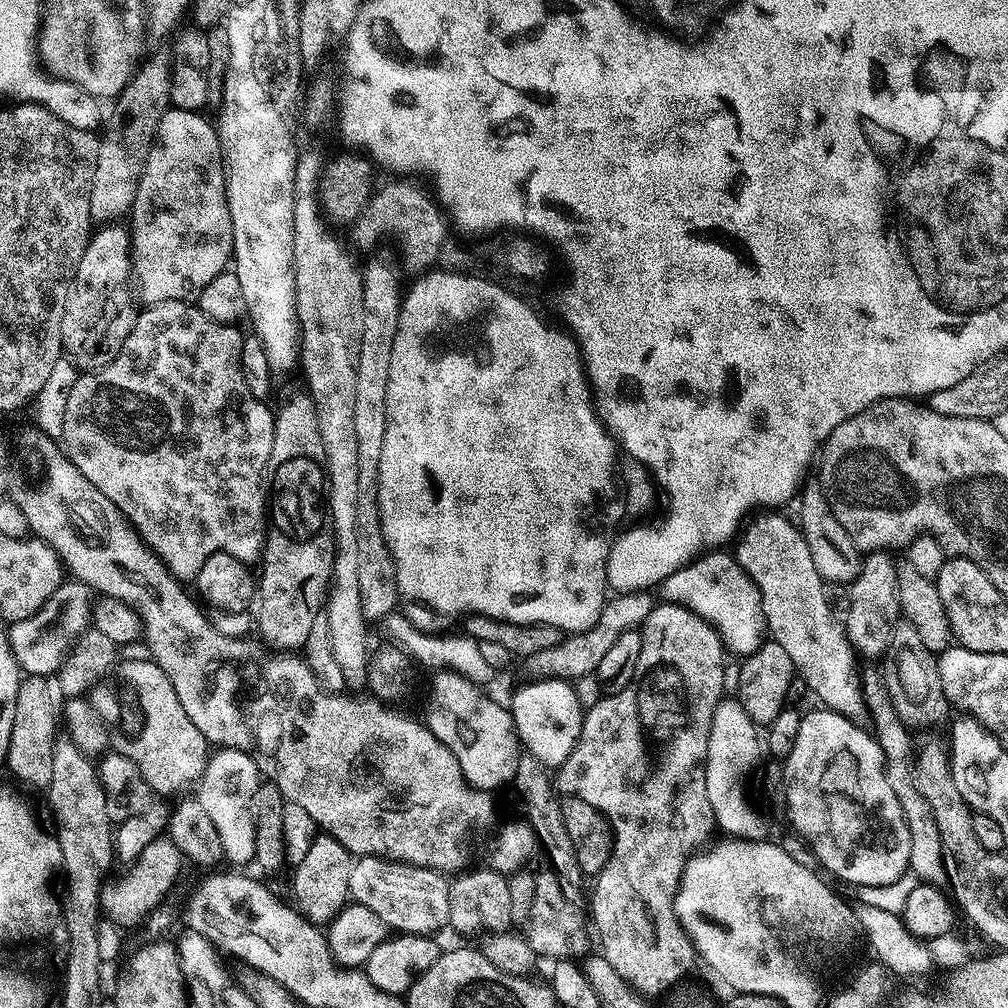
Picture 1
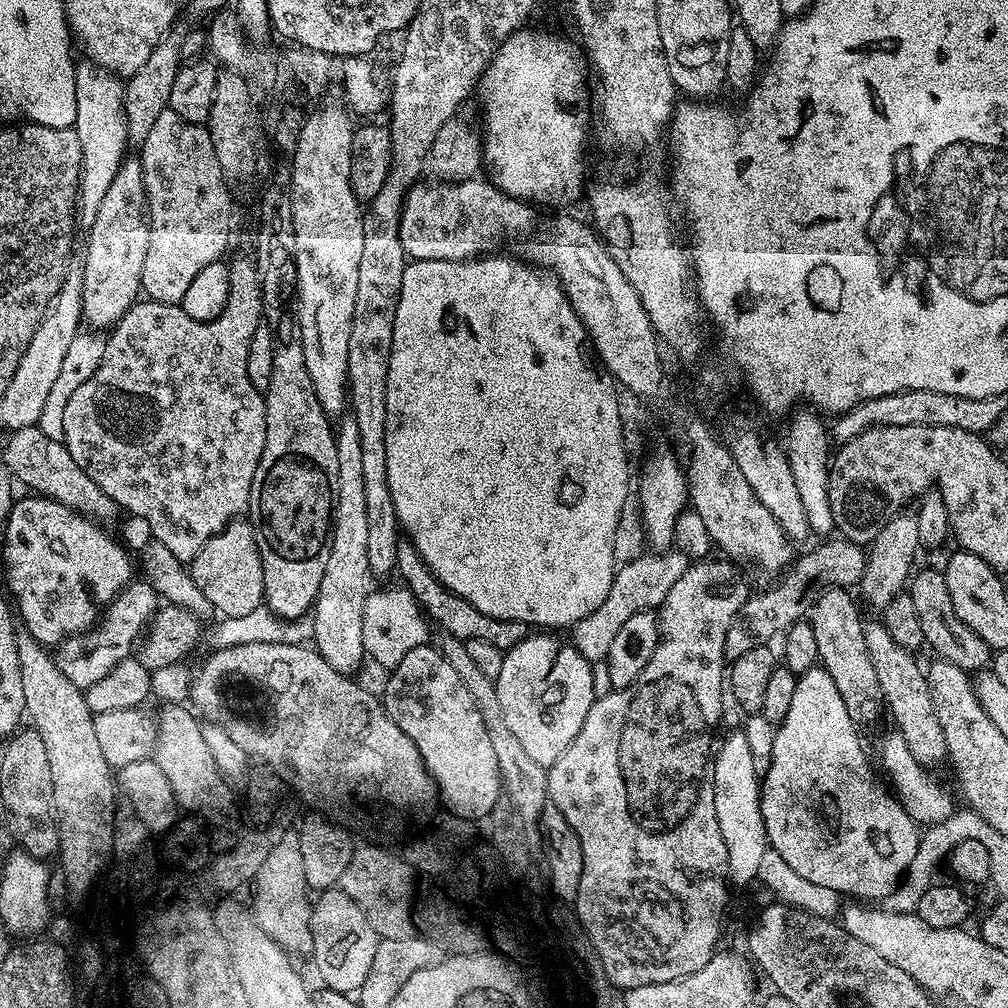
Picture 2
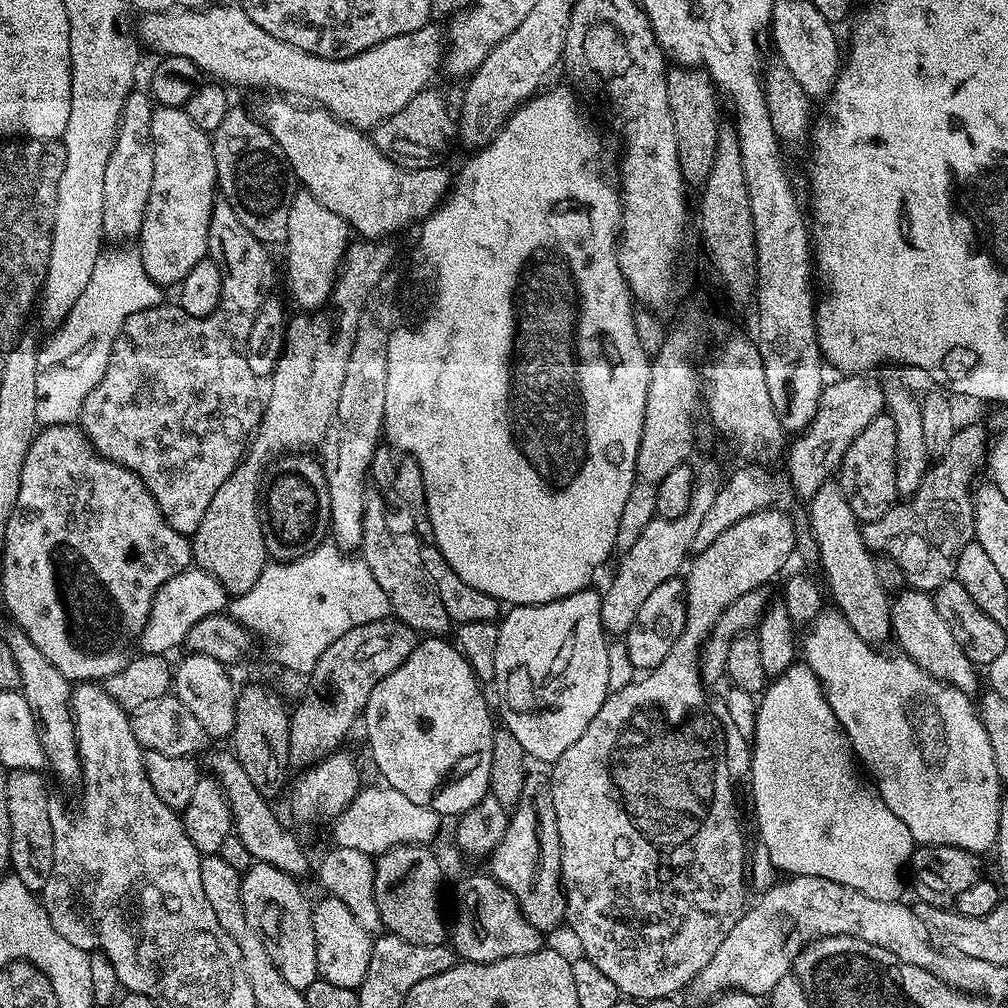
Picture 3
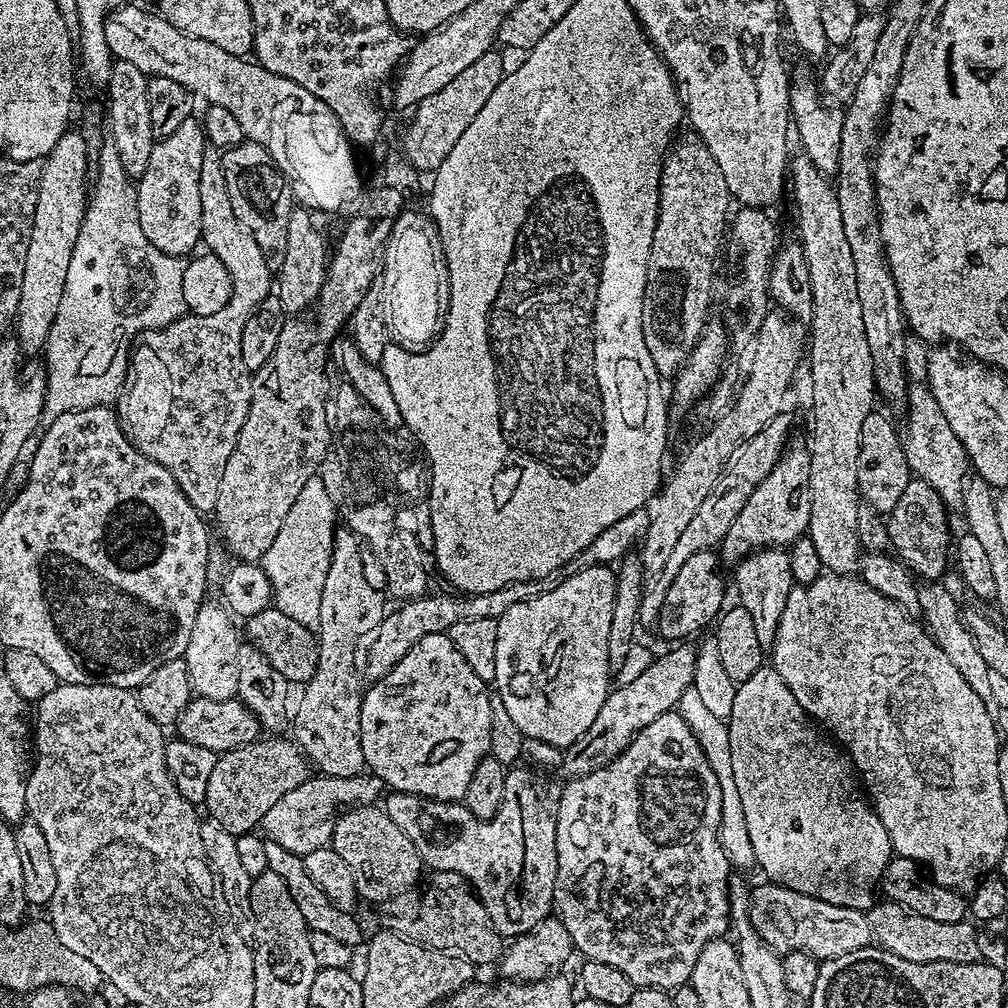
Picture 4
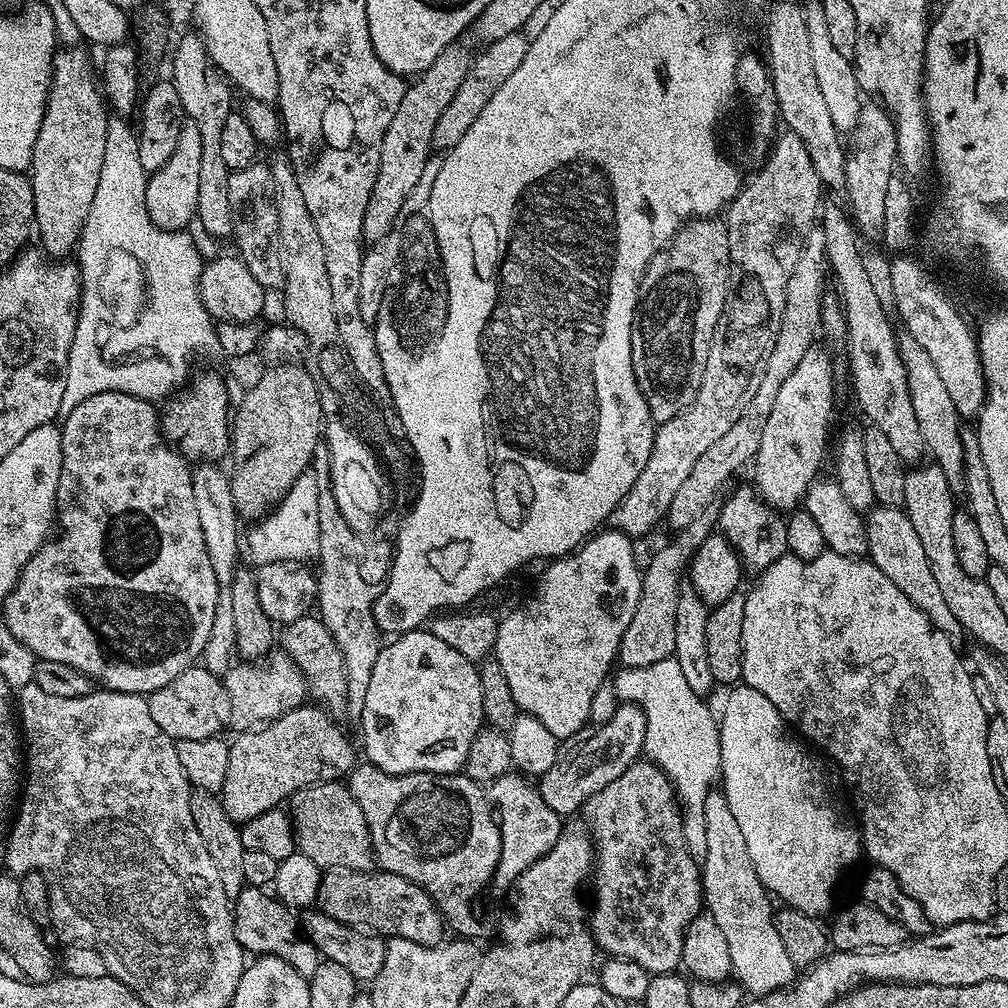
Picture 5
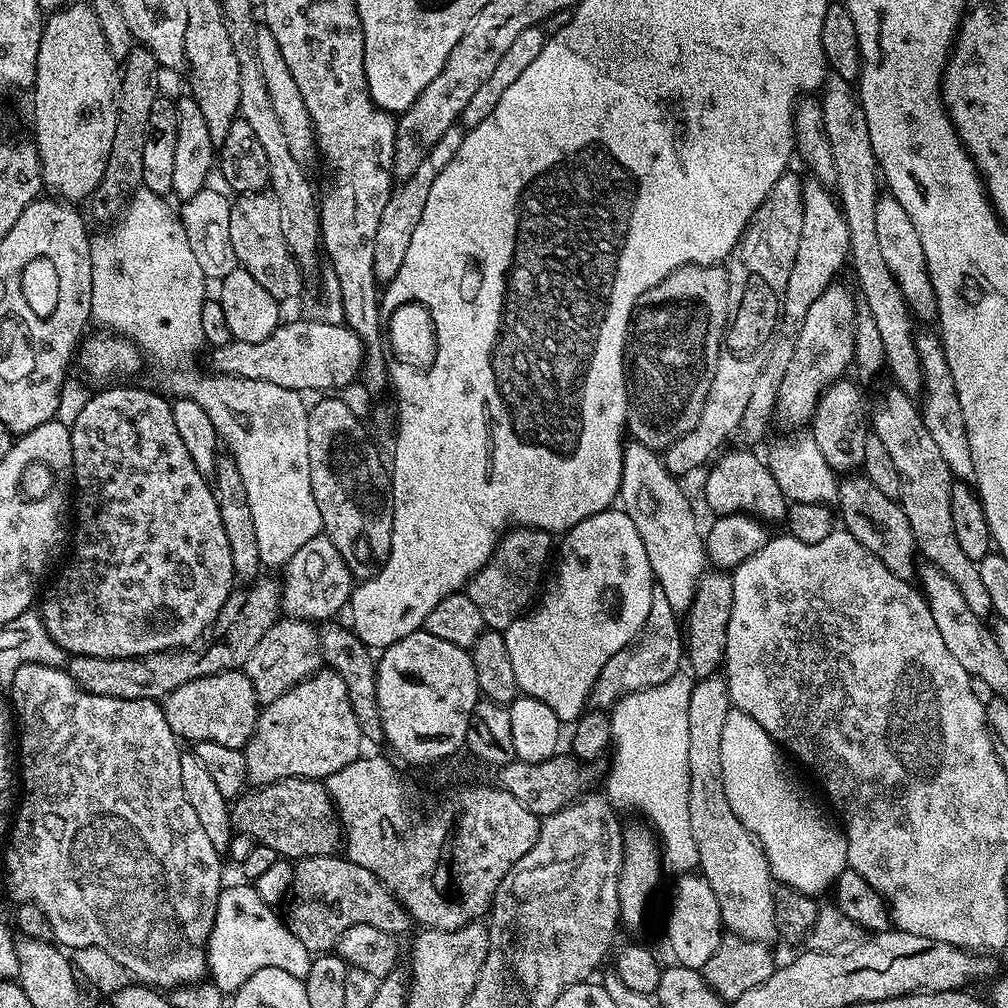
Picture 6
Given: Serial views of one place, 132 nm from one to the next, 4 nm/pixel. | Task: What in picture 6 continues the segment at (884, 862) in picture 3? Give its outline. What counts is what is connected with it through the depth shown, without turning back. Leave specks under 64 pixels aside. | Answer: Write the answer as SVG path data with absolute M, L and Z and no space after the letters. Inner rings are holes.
M729 711L722 725L722 778L730 810L734 810L738 822L742 822L742 826L746 826L749 834L760 844L773 877L785 888L793 888L816 898L819 892L827 888L829 891L848 867L848 843L843 827L831 815L828 817L824 813L825 805L820 805L812 797L811 790L792 773L791 766L780 745L770 738L770 734L766 734L766 730L762 730L762 726L758 726L754 718L750 718L750 714Z

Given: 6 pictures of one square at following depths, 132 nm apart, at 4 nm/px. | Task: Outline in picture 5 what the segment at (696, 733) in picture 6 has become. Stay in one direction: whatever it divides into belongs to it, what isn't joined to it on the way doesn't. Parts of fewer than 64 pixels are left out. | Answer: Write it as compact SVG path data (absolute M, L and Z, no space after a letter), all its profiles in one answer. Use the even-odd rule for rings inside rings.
M712 790L705 800L704 812L706 828L706 846L702 857L702 879L704 882L704 904L707 915L718 922L722 935L726 937L726 946L730 950L732 976L748 994L774 992L777 988L787 988L797 979L798 969L786 950L782 947L782 938L778 938L776 918L774 915L773 897L764 883L758 878L758 870L754 870L754 862L750 862L750 850L746 850L746 838L742 838L742 829L730 810L730 802L726 802L723 791Z

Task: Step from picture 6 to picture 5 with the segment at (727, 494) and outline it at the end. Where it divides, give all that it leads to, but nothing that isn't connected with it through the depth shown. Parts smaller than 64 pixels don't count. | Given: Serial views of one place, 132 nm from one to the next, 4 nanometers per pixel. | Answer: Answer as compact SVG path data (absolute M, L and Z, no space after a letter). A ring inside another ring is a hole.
M753 485L738 487L724 502L716 524L732 548L739 554L741 567L752 576L760 575L778 558L787 555L786 520L781 513L765 503Z

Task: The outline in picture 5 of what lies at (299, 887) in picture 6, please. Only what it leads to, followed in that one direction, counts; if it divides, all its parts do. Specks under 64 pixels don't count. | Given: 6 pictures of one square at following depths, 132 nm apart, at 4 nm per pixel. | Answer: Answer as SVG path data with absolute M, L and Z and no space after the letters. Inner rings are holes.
M327 869L320 878L318 908L338 922L367 926L373 933L384 938L401 936L410 942L430 946L441 943L446 936L444 918L428 891L393 872Z

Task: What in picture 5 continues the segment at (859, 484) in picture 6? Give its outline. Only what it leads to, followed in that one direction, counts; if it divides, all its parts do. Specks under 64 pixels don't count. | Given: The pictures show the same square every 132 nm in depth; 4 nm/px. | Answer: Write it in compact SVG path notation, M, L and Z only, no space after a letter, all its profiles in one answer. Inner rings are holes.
M879 505L867 513L865 524L869 560L878 566L882 574L885 574L910 602L914 602L914 606L918 606L918 610L922 610L922 614L926 614L926 618L947 640L959 641L962 629L958 618L954 618L946 598L940 593L938 582L931 573L930 562L927 561L926 550L923 549L907 512L901 507Z

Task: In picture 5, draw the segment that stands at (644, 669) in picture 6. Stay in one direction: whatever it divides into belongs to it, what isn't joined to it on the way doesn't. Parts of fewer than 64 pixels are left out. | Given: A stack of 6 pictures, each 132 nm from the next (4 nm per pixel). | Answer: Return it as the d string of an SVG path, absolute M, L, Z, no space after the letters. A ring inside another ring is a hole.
M711 515L699 516L695 522L679 529L669 544L664 544L642 568L640 581L642 594L638 598L638 610L634 610L634 618L630 618L630 626L626 626L626 634L622 634L619 663L625 668L638 666L654 666L654 662L673 657L675 650L674 628L678 609L678 594L682 577L692 563L692 556L702 546L706 537L713 535L714 520Z

